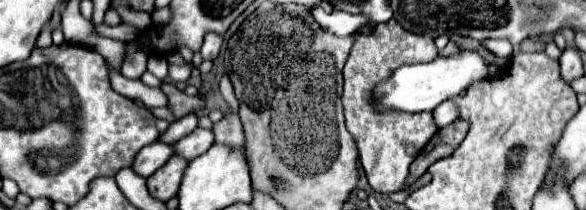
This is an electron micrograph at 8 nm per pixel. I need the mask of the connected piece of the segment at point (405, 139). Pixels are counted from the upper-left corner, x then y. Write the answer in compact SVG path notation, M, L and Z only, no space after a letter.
M390 19L388 23L376 25L374 33L360 33L344 65L342 103L346 127L358 143L360 163L368 183L378 193L394 193L404 189L410 163L438 131L438 125L434 123L432 113L374 113L374 109L370 109L370 89L374 89L378 81L384 81L394 69L412 63L426 63L434 57L438 57L438 49L432 37L418 37Z

